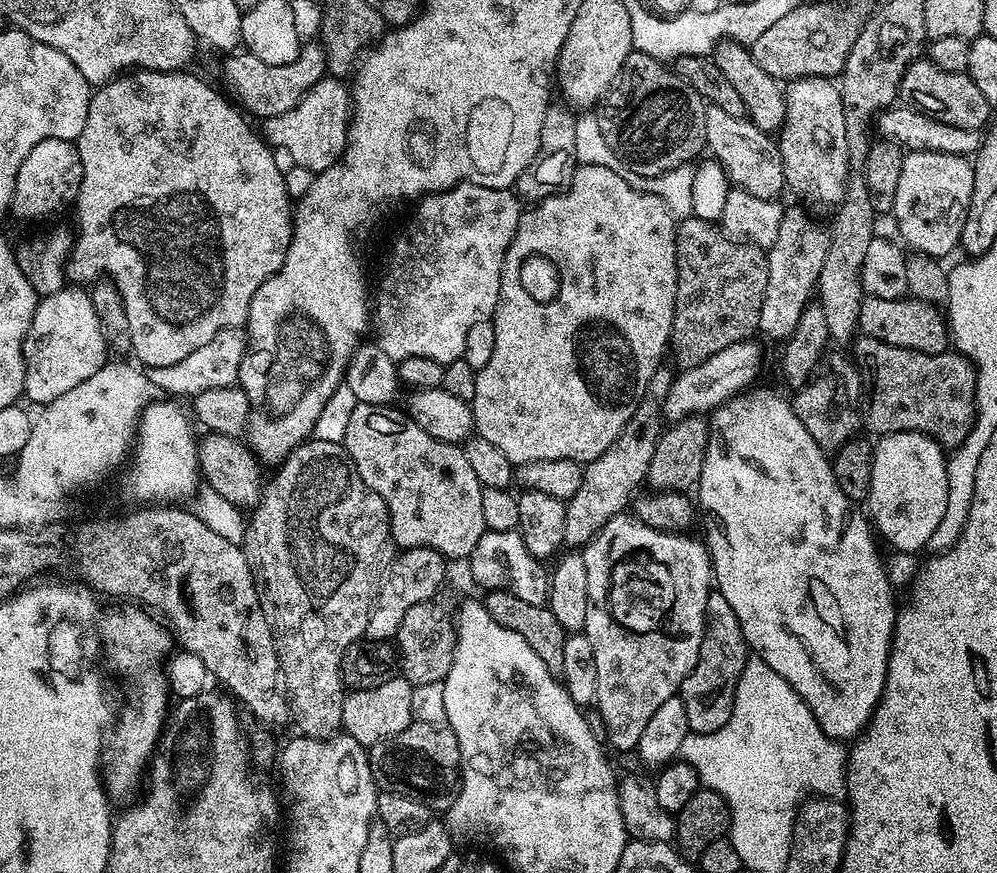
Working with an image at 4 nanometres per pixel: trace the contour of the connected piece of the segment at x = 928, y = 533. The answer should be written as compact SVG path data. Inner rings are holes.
M921 432L879 437L872 449L870 490L866 500L866 512L875 531L881 537L884 535L896 552L916 554L919 548L927 549L934 530L938 530L938 522L942 522L942 514L946 514L948 462L945 449Z

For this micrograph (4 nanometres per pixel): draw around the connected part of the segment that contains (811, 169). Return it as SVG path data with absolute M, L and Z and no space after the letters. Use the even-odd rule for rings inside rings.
M803 76L801 80L787 81L783 89L785 98L784 125L778 132L778 147L784 163L787 183L808 196L820 208L835 209L844 201L848 189L848 143L846 142L846 118L839 87L827 76Z

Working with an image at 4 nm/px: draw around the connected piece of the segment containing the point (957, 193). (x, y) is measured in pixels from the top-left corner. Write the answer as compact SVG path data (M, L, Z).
M908 152L905 155L892 212L901 238L913 248L913 253L944 258L952 247L959 245L962 222L966 222L966 210L970 210L970 193L974 191L972 165L969 157L946 152Z

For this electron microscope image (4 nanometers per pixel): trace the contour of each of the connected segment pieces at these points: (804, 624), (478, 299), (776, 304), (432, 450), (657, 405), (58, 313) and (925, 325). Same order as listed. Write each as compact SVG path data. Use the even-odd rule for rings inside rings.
M756 388L745 391L743 394L737 394L731 399L719 405L711 413L710 431L708 434L708 445L706 446L706 458L702 462L702 474L700 475L700 483L698 485L698 493L700 492L700 500L698 496L698 504L701 509L708 511L708 536L706 535L706 543L708 545L708 555L712 557L712 571L714 573L715 587L726 598L726 602L730 602L734 614L738 614L738 622L742 626L742 634L744 640L748 643L749 649L760 659L766 662L766 666L770 666L770 670L774 670L774 674L782 674L782 678L786 678L786 682L790 682L790 686L802 698L802 702L806 702L808 709L814 714L814 718L820 723L820 729L831 736L837 742L852 742L859 737L864 728L868 724L868 719L872 717L872 711L876 709L876 704L880 700L880 695L884 689L886 682L886 674L888 673L888 655L892 649L892 631L896 625L896 613L898 611L898 600L892 597L894 585L888 581L888 570L885 561L880 561L880 556L876 553L876 540L873 529L870 527L869 521L866 519L863 511L855 512L852 504L848 501L848 492L838 486L838 482L832 473L832 461L818 446L818 442L814 442L814 438L810 438L810 433L806 431L806 426L802 426L802 422L794 414L791 403L787 399L783 400L776 392L771 392L768 388Z
M465 182L455 184L453 188L447 188L445 192L434 192L430 196L425 196L413 208L416 209L413 210L408 225L401 230L400 237L392 244L392 253L389 254L388 265L385 266L384 273L380 276L380 285L377 288L375 285L374 307L370 312L370 320L374 325L374 332L376 328L375 343L380 345L380 349L390 359L397 362L403 362L403 360L433 360L437 366L443 366L463 357L466 334L470 331L470 326L474 326L474 322L491 320L492 313L496 311L496 303L500 297L500 279L504 269L504 259L514 234L520 228L522 201L515 191L507 188L491 188L490 186L478 186Z
M788 208L784 213L782 222L778 226L778 238L767 249L768 281L766 282L766 294L762 298L762 310L760 311L759 331L768 336L782 336L788 338L798 326L798 318L802 316L814 296L814 289L820 283L822 274L822 262L826 262L826 250L828 249L829 233L824 232L803 212L800 208Z
M359 403L356 416L352 414L350 422L347 423L343 445L362 482L366 482L366 486L377 492L386 502L393 545L400 550L433 548L449 561L463 561L471 556L474 546L478 546L478 538L482 538L486 530L482 518L484 485L480 483L478 474L474 474L470 462L466 462L466 454L448 456L448 444L426 434L426 430L422 430L414 421L406 418L403 411L399 411L396 416L372 416L372 424L376 424L380 432L388 428L388 432L384 432L384 436L364 436L364 408Z
M667 367L657 368L650 378L648 389L640 409L626 422L626 426L618 434L618 438L598 458L584 464L582 486L578 486L578 494L566 501L566 534L565 541L569 545L583 546L590 543L598 530L610 522L610 518L621 515L629 507L630 501L637 495L639 484L643 485L648 478L650 458L654 458L656 444L662 431L662 405L674 379Z
M80 286L59 288L37 303L28 336L24 340L24 396L32 399L36 406L52 404L54 398L66 394L66 390L78 386L78 382L86 382L86 378L98 371L109 356L108 338L92 305L91 295Z
M865 295L860 304L859 331L870 338L878 338L878 342L926 354L946 352L950 348L950 329L945 313L937 305L915 298L887 301L886 298Z

